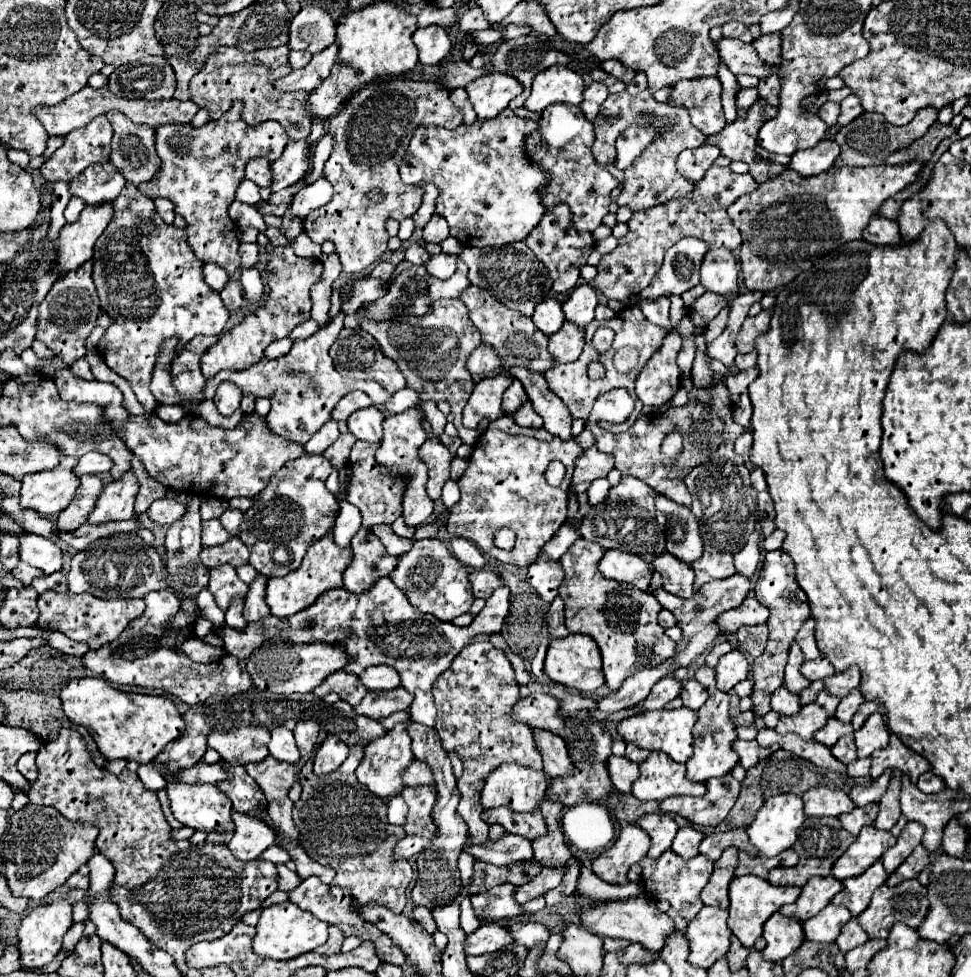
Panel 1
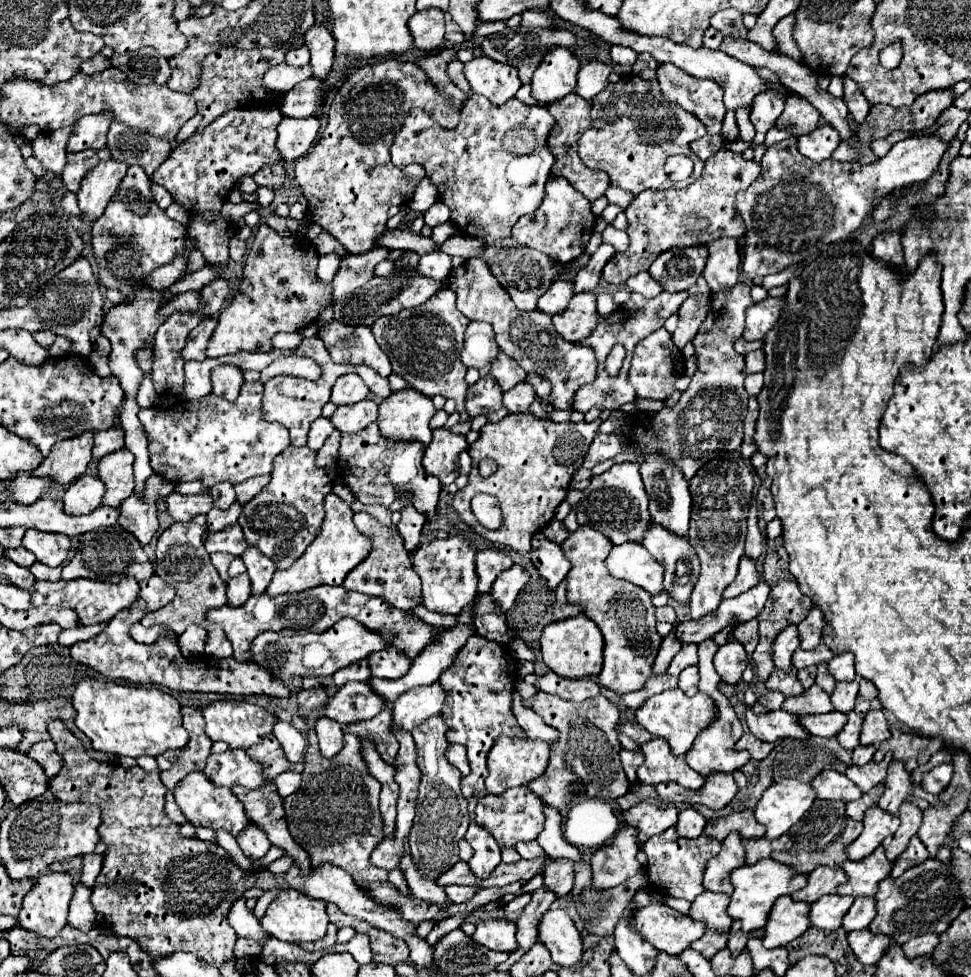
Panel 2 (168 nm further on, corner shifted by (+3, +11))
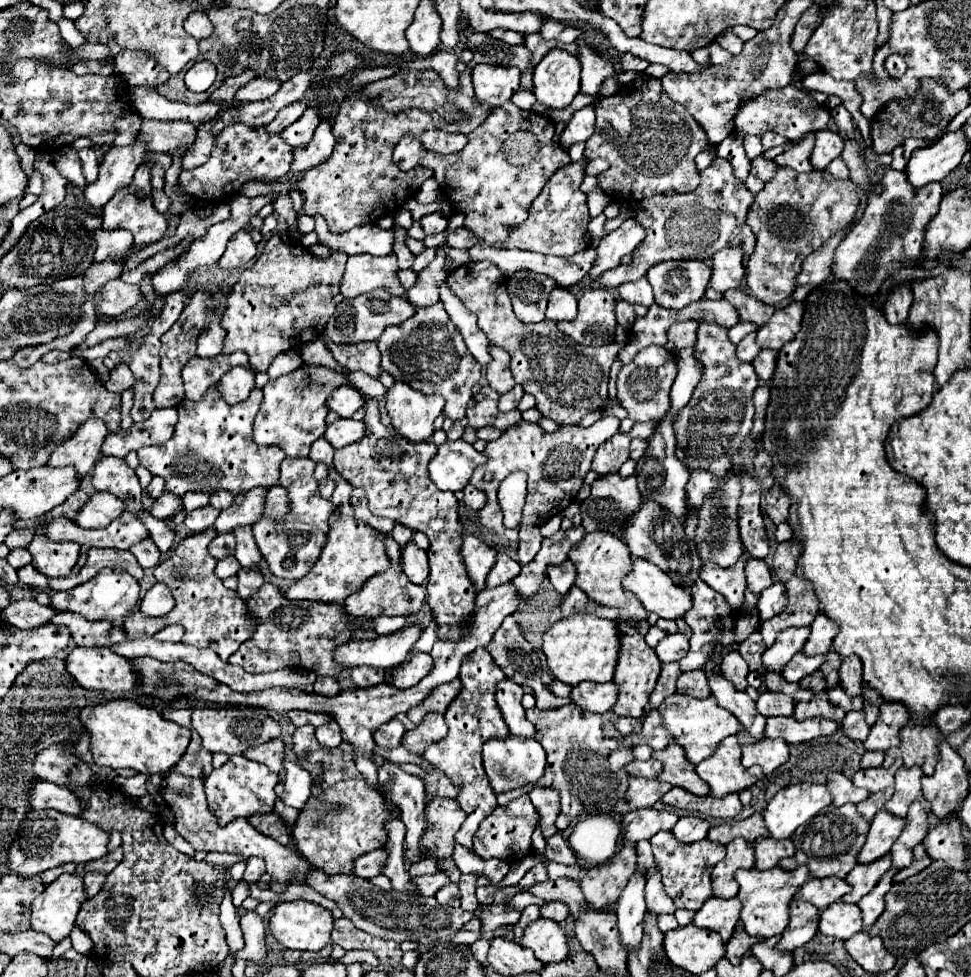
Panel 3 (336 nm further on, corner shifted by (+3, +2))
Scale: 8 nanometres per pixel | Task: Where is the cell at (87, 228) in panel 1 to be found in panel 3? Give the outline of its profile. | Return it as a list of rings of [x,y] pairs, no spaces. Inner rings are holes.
[[[131,143],[129,147],[111,147],[99,165],[99,177],[83,191],[85,203],[91,211],[101,211],[105,203],[133,181],[135,169],[141,165],[147,147],[145,143]]]

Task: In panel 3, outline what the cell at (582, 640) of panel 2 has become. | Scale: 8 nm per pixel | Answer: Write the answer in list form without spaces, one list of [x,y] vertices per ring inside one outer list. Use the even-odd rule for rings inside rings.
[[[573,615],[561,619],[543,635],[543,653],[547,657],[551,673],[555,675],[555,679],[571,687],[579,685],[581,681],[597,683],[611,681],[617,663],[617,651],[619,651],[617,623],[593,615]]]

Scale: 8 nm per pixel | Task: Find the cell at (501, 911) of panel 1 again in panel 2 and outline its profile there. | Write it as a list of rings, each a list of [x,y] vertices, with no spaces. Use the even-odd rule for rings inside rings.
[[[445,886],[445,894],[451,902],[467,902],[473,898],[475,888],[471,888],[471,886]]]

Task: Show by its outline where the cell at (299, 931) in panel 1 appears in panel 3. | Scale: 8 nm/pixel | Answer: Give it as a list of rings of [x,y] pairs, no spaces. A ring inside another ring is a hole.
[[[291,901],[291,903],[277,903],[271,911],[269,931],[271,935],[285,947],[285,949],[301,949],[301,951],[321,951],[327,943],[331,943],[331,929],[333,929],[333,915],[329,909],[311,903],[311,901]]]

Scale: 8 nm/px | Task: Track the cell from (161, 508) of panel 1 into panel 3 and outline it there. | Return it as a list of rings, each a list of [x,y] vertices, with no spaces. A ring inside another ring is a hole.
[[[205,505],[205,507],[199,507],[199,509],[187,511],[187,513],[185,513],[185,525],[187,525],[189,531],[201,533],[201,531],[213,527],[217,515],[219,515],[217,509],[213,509],[211,505]]]

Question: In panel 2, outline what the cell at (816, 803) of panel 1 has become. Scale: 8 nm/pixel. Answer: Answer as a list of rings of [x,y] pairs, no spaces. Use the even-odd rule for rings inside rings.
[[[823,770],[821,774],[815,776],[815,780],[811,784],[813,784],[819,800],[851,802],[851,800],[859,800],[863,794],[857,784],[853,784],[845,774],[837,772],[837,770]]]

